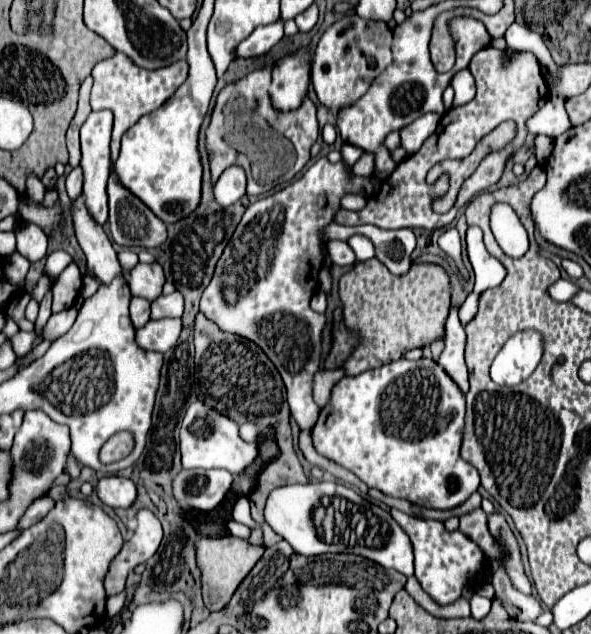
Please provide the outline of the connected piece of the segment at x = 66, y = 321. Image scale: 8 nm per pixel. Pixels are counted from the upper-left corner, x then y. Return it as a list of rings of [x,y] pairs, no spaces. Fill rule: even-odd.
[[[71,307],[69,310],[52,314],[47,321],[47,326],[43,328],[43,338],[45,340],[57,340],[59,336],[63,336],[71,326],[73,326],[78,315],[78,309]]]

